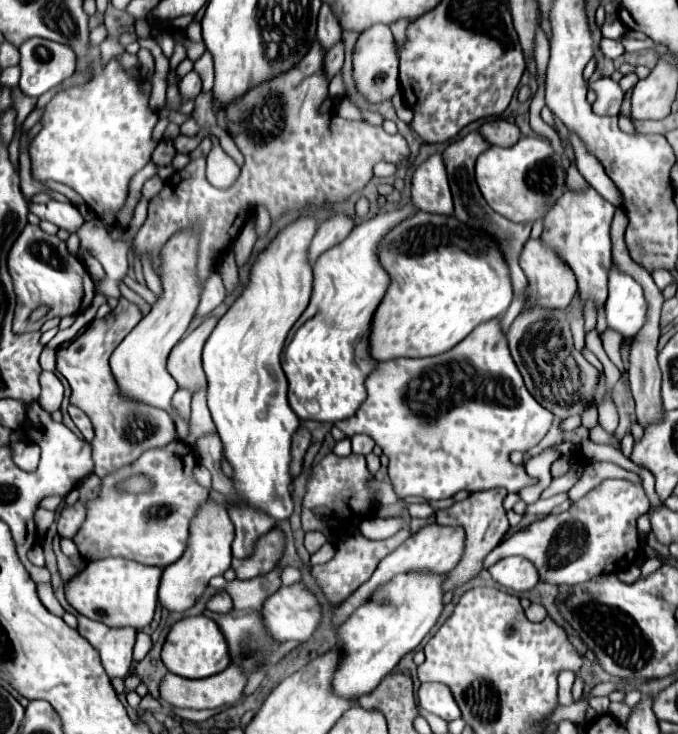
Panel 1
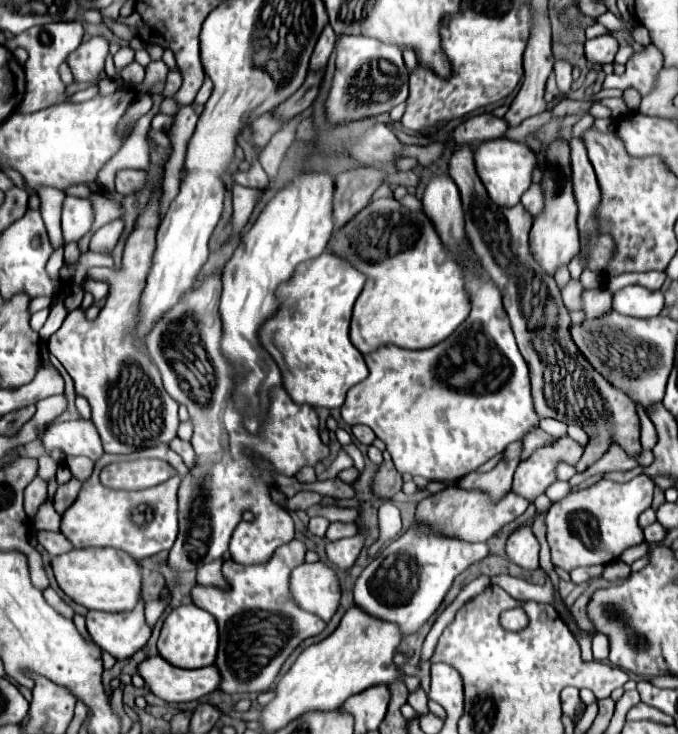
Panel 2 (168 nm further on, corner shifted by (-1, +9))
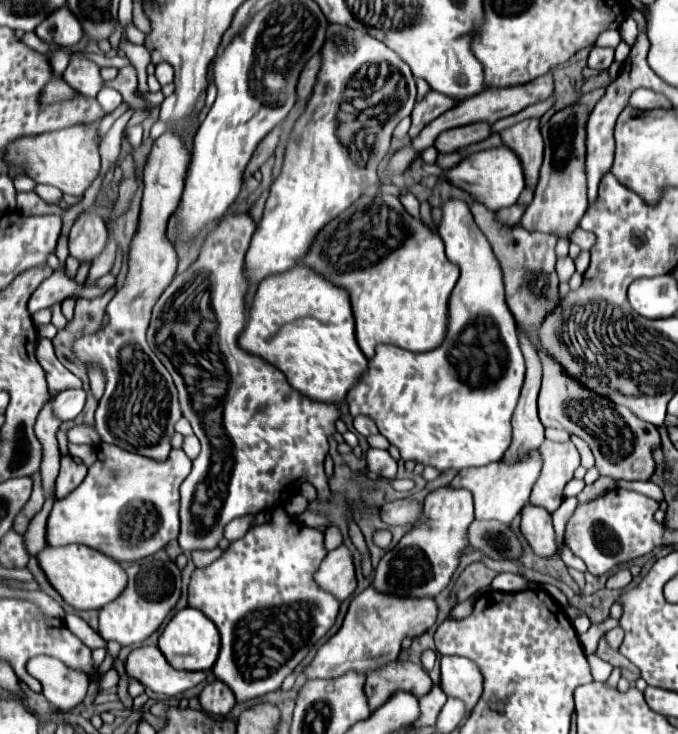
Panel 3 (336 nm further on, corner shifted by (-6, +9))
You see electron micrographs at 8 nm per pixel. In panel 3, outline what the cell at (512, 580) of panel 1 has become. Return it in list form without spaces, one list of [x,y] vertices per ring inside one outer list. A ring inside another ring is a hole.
[[[526,504],[520,512],[522,524],[520,530],[528,544],[534,548],[538,556],[552,556],[556,548],[556,536],[554,536],[554,526],[552,526],[552,514],[546,508]]]

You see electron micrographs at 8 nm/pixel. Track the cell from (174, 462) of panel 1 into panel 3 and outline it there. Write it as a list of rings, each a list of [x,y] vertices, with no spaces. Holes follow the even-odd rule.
[[[102,442],[98,446],[98,458],[88,468],[88,476],[84,478],[84,482],[66,498],[54,502],[54,508],[48,516],[48,526],[46,526],[46,544],[48,546],[84,544],[120,562],[140,560],[158,552],[168,542],[178,538],[178,528],[180,528],[178,488],[184,482],[184,478],[190,474],[190,468],[192,468],[192,462],[184,454],[184,450],[172,450],[166,462],[154,462],[150,458],[126,452],[114,444]]]

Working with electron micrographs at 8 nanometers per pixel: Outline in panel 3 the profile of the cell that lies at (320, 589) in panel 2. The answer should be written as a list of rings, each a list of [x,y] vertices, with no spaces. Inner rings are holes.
[[[344,544],[328,552],[314,578],[326,592],[332,592],[338,600],[346,600],[356,590],[352,552]]]

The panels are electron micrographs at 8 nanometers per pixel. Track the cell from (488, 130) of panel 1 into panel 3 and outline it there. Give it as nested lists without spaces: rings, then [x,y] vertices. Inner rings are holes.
[[[476,122],[476,124],[468,124],[468,126],[460,126],[460,128],[452,128],[442,132],[436,138],[436,150],[446,154],[446,152],[458,152],[470,144],[482,142],[490,136],[490,124],[486,122]]]

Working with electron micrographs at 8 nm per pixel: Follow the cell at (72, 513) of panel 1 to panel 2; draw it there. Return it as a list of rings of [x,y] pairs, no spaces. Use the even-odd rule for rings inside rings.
[[[71,478],[67,484],[63,484],[63,486],[59,486],[57,488],[57,494],[55,494],[55,510],[57,510],[57,514],[65,514],[65,510],[77,500],[77,496],[79,496],[79,490],[81,490],[81,482],[79,480],[75,480],[75,478]]]

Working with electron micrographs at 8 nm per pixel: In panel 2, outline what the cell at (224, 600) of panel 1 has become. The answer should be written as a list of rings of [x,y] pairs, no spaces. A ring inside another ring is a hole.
[[[223,560],[205,564],[201,570],[197,570],[197,582],[205,586],[217,586],[217,588],[229,588],[223,574],[221,574],[221,564]]]

